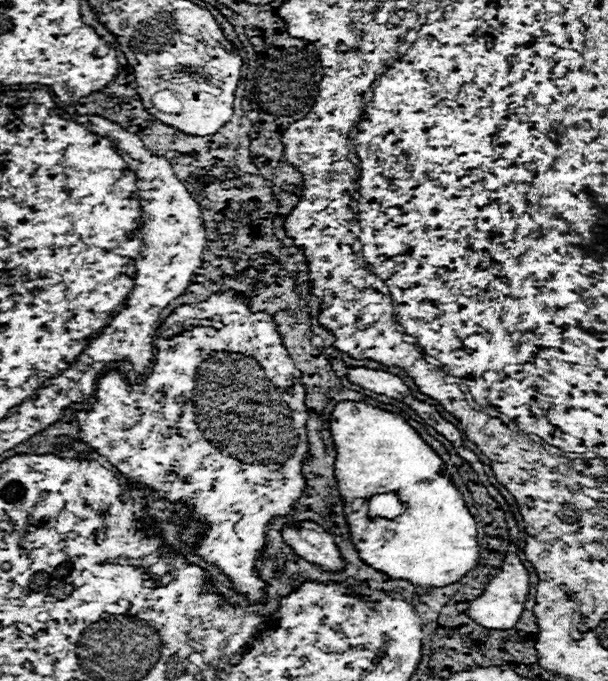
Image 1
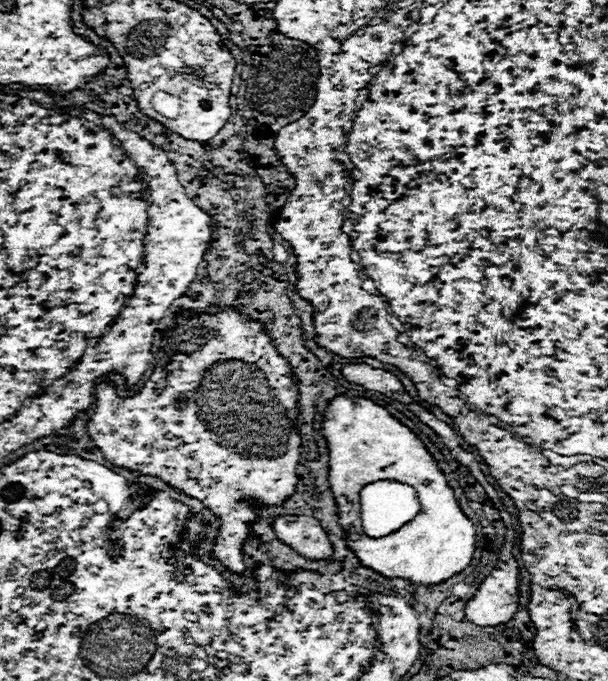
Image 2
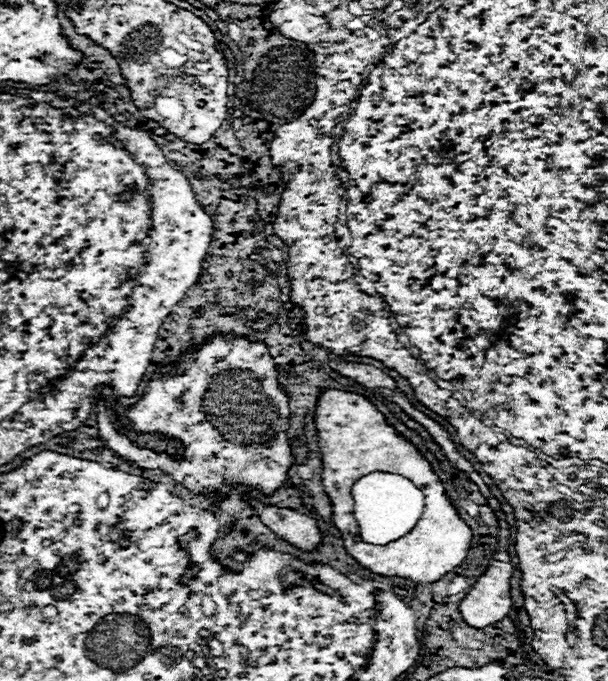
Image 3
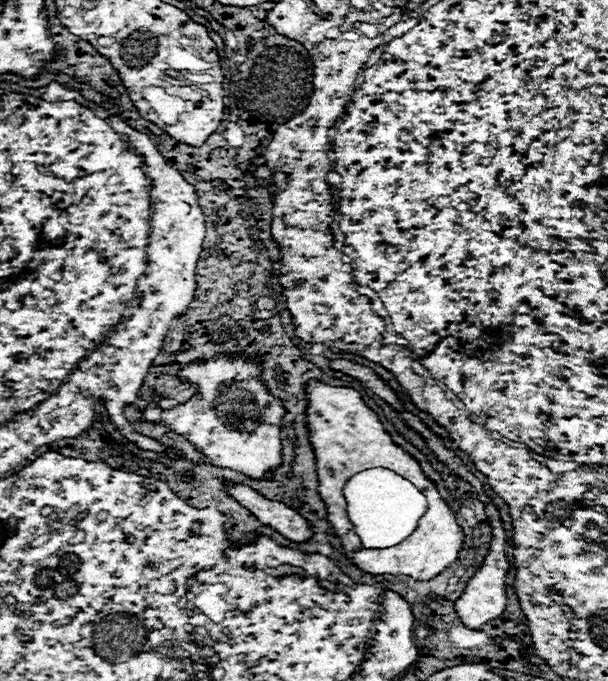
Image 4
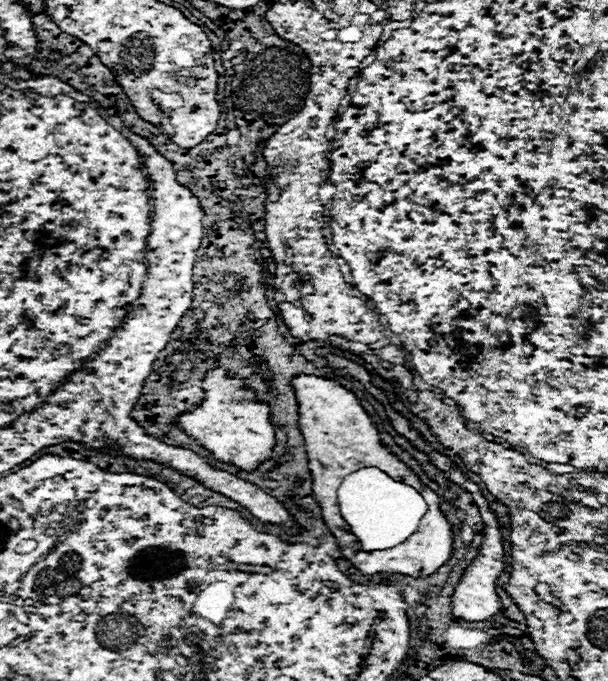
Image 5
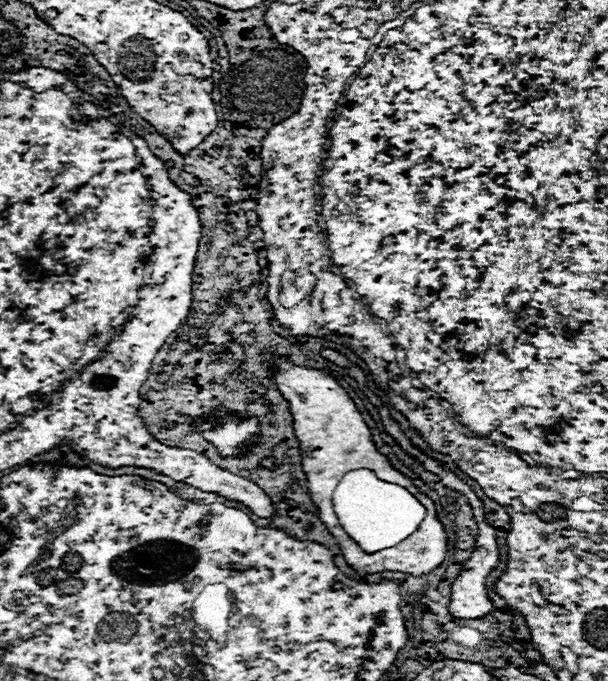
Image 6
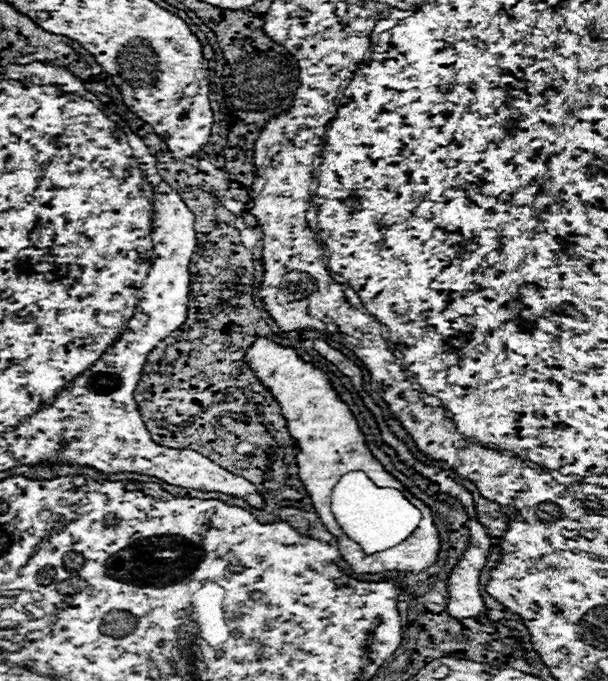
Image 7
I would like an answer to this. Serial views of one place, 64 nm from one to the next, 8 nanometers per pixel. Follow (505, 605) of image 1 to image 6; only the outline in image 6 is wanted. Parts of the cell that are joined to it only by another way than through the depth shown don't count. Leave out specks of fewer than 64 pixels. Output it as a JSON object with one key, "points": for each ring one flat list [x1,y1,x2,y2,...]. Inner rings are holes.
{"points":[[452,586,448,610,454,618,466,620,486,616,492,610,486,586]]}

